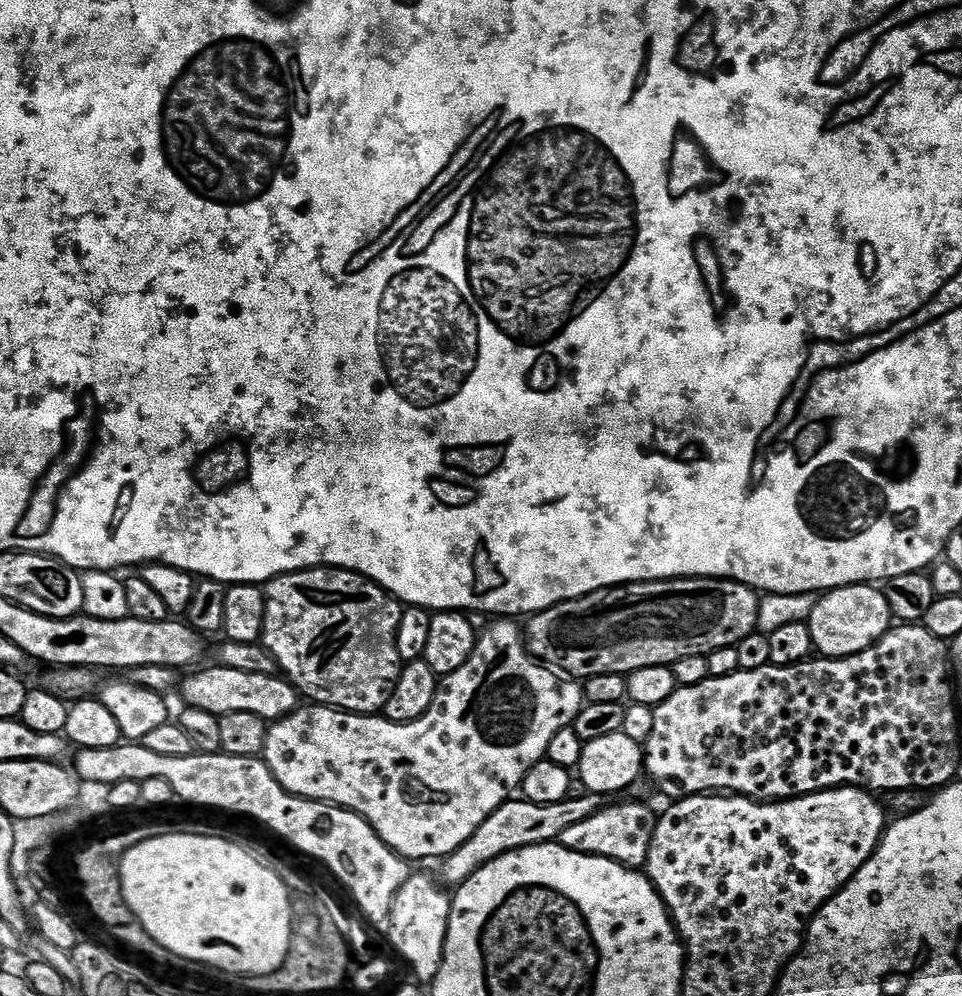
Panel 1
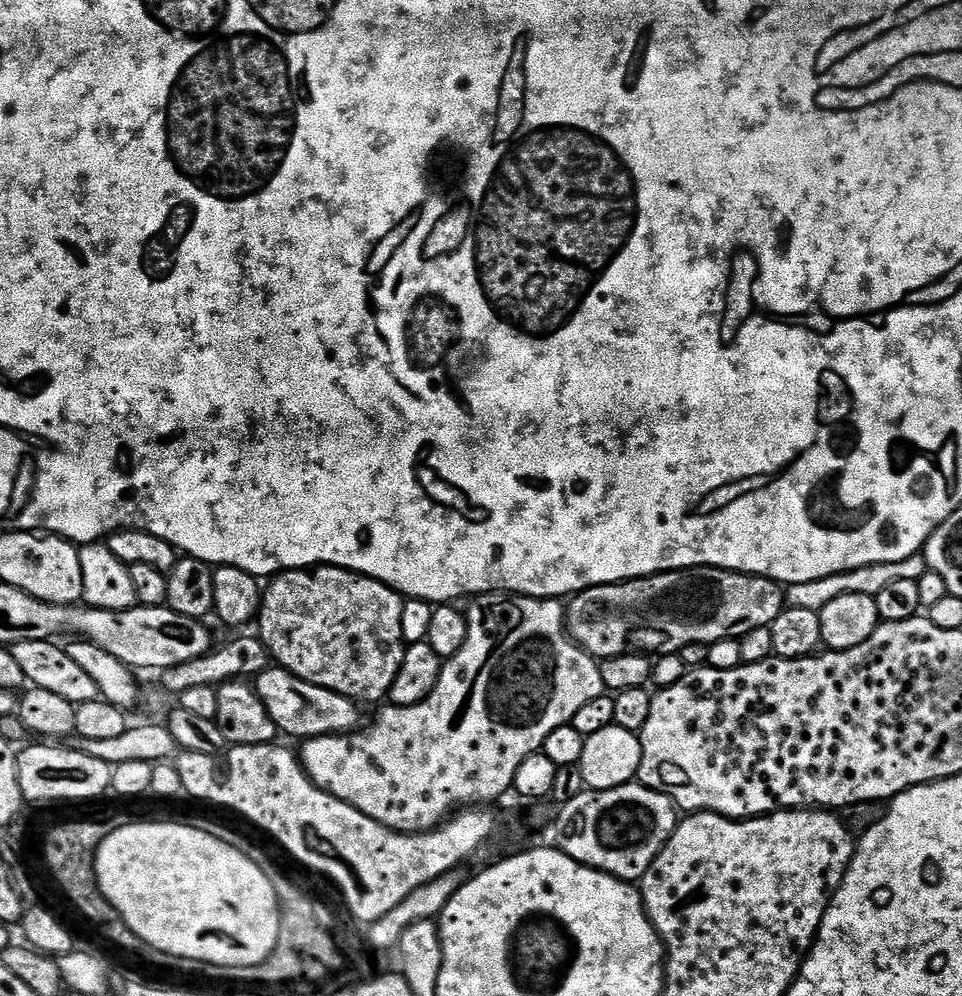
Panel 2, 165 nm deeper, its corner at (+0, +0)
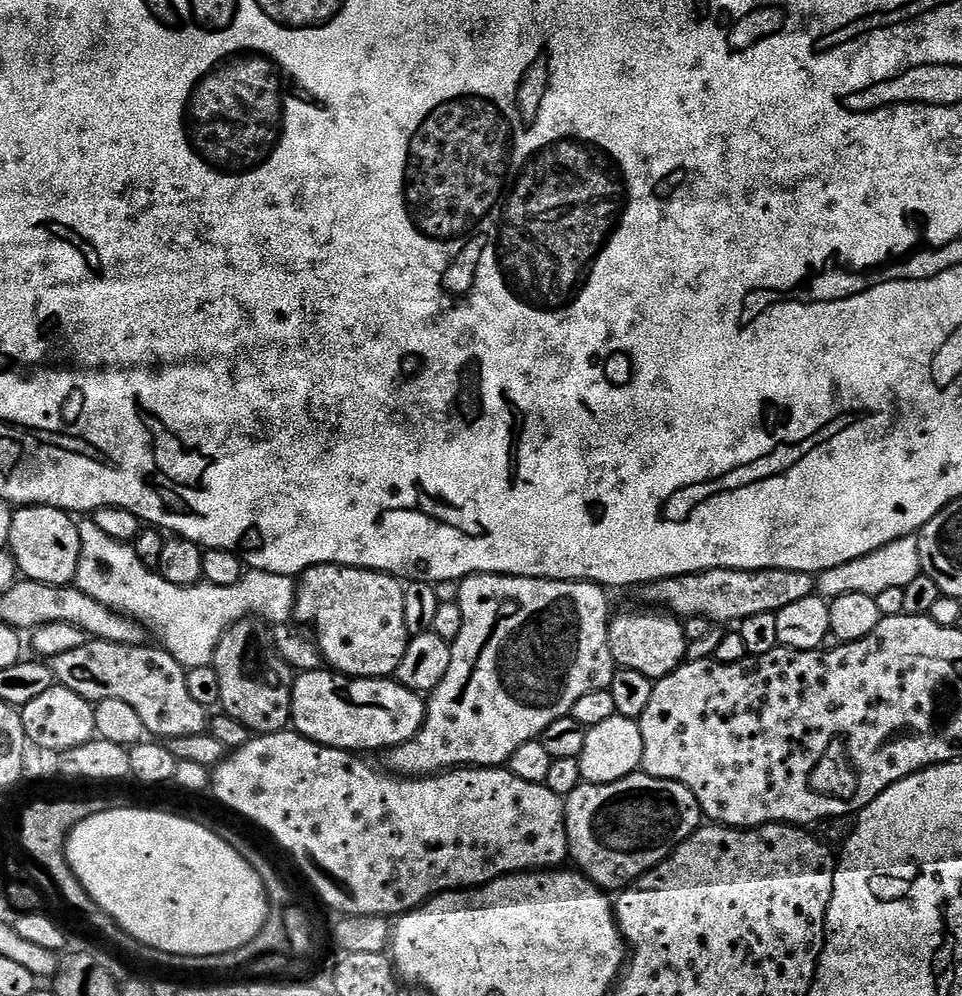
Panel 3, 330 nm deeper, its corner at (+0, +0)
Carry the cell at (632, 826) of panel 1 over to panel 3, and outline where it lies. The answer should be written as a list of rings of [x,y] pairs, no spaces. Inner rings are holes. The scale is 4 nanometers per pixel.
[[[643,770],[609,784],[581,783],[564,800],[564,821],[568,835],[568,855],[571,863],[601,890],[623,890],[635,884],[644,873],[667,860],[676,846],[689,840],[701,827],[702,813],[698,798],[686,786],[673,780],[648,776]]]

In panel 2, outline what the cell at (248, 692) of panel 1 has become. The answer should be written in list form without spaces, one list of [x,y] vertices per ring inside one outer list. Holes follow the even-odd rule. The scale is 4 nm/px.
[[[269,666],[255,677],[254,687],[270,718],[283,735],[285,732],[288,736],[300,736],[301,741],[306,741],[314,736],[347,734],[361,723],[361,709],[356,701],[346,698],[340,692],[331,692],[322,686],[314,686],[279,666]]]

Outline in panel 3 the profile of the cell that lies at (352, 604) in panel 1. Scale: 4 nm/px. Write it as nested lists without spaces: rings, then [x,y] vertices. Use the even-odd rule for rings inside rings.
[[[320,564],[316,568],[309,568],[299,577],[294,616],[301,625],[307,626],[314,633],[323,663],[331,671],[340,672],[343,676],[388,678],[399,673],[410,639],[406,630],[406,606],[402,603],[403,597],[404,584],[397,577],[388,576],[384,572],[371,572],[368,568]]]

